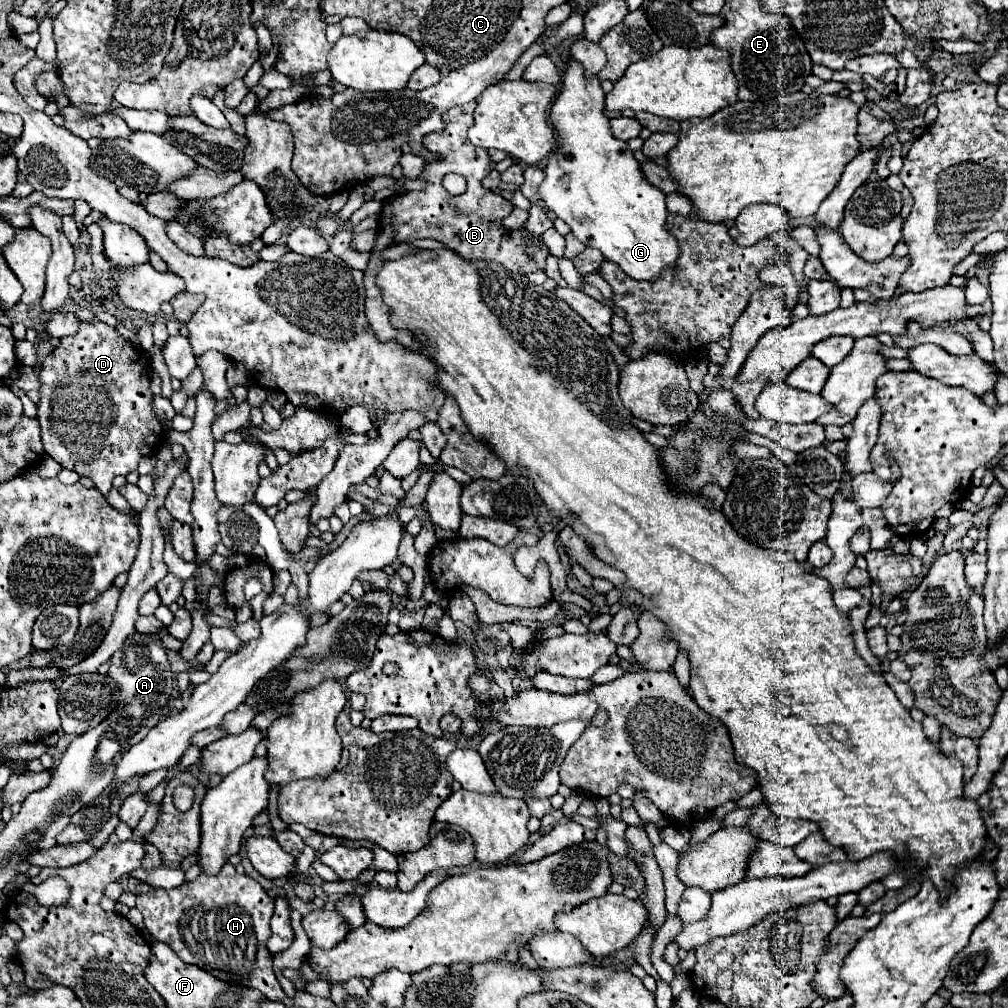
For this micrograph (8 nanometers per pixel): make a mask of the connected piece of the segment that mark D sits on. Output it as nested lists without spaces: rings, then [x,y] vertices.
[[[94,320],[94,322],[82,322],[80,324],[80,332],[76,336],[68,336],[68,338],[62,338],[60,340],[60,346],[56,346],[42,362],[42,368],[40,368],[40,382],[42,382],[42,388],[40,388],[40,404],[38,404],[38,422],[40,422],[40,428],[42,428],[42,444],[44,444],[44,450],[50,458],[54,458],[62,468],[68,468],[68,470],[76,470],[78,474],[82,476],[88,476],[90,480],[94,480],[96,488],[108,496],[110,488],[112,488],[112,480],[116,474],[128,474],[132,470],[138,468],[138,462],[142,460],[142,456],[148,456],[152,454],[156,448],[160,448],[160,442],[166,440],[166,430],[164,430],[164,422],[158,418],[158,414],[154,412],[152,408],[152,390],[150,390],[150,360],[146,358],[144,350],[142,348],[136,348],[132,346],[130,342],[126,342],[114,328],[106,326],[104,322],[100,320]]]

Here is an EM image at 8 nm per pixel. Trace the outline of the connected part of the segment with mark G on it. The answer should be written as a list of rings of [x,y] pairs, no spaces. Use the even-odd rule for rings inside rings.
[[[576,60],[568,64],[562,90],[550,110],[550,122],[558,134],[558,140],[556,148],[548,156],[548,166],[544,170],[546,178],[540,186],[540,198],[560,220],[564,220],[572,228],[572,234],[584,246],[600,250],[604,258],[618,264],[626,276],[648,282],[660,278],[662,270],[672,266],[680,252],[676,238],[672,238],[672,234],[666,230],[666,196],[656,186],[644,180],[640,164],[636,162],[628,144],[612,136],[608,116],[604,114],[604,90],[600,86],[600,80],[584,78],[584,70]]]

